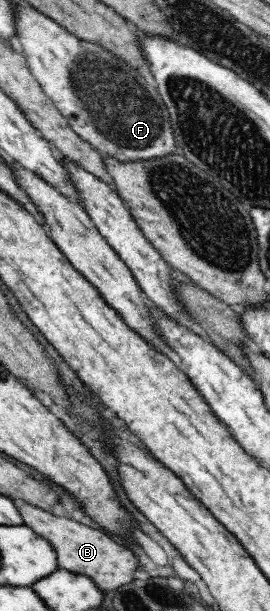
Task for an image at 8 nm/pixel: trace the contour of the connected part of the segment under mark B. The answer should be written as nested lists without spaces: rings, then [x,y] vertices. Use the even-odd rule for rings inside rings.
[[[22,505],[18,511],[22,515],[24,525],[28,525],[32,531],[36,531],[44,539],[48,539],[48,543],[54,547],[54,551],[58,553],[58,567],[60,569],[88,575],[96,583],[98,589],[118,589],[130,583],[131,576],[138,570],[138,559],[134,557],[132,551],[114,543],[112,537],[108,537],[96,529],[84,527],[72,519],[54,517],[46,511],[40,511],[38,507],[32,507],[32,505]],[[130,559],[132,559],[132,567],[130,567]]]

